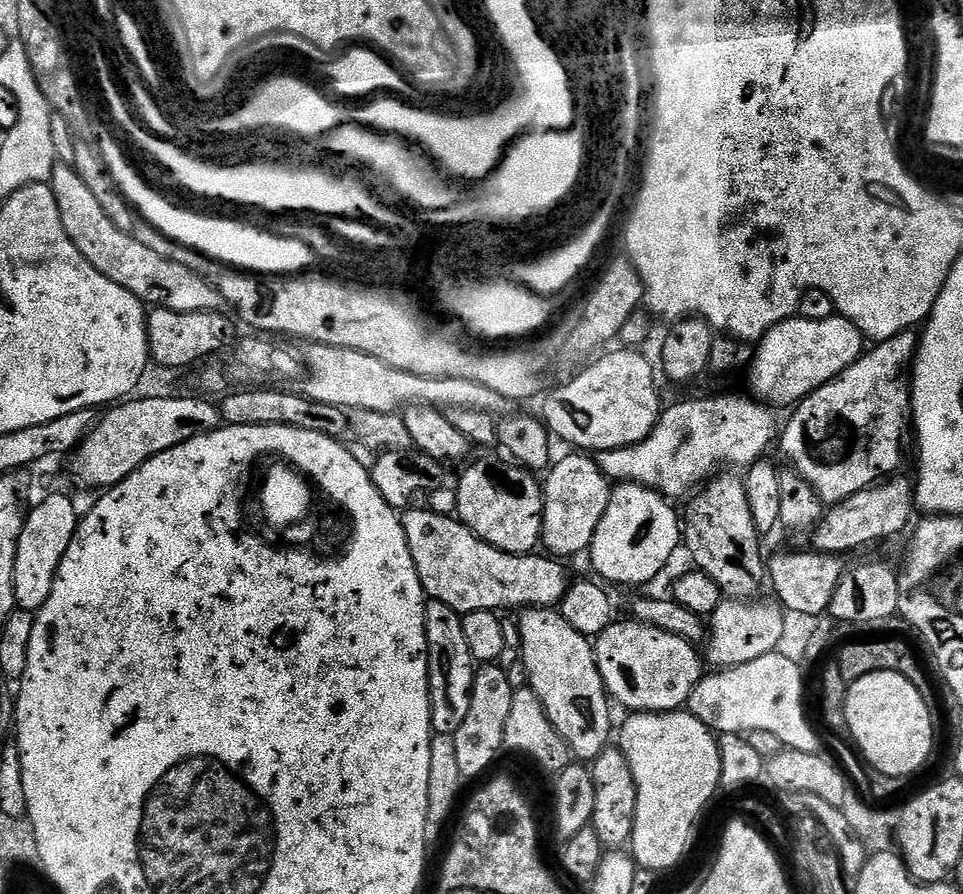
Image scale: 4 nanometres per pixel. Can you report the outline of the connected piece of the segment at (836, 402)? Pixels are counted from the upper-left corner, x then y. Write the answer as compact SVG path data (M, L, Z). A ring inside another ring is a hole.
M909 330L898 334L889 340L881 340L875 346L869 347L860 359L855 360L849 368L842 370L842 374L838 378L834 378L830 382L826 382L818 390L811 392L806 399L801 400L799 404L795 405L792 417L788 420L788 425L783 425L782 431L778 436L778 448L780 444L780 452L786 459L792 463L791 471L799 476L806 484L812 486L812 491L819 496L826 506L834 504L841 504L846 498L850 498L859 492L867 492L869 488L873 487L877 482L883 481L885 478L891 477L892 472L900 464L900 459L904 456L904 443L907 442L908 436L910 440L910 413L914 408L914 401L912 398L912 386L909 380L909 372L913 367L916 350L918 347L918 336L915 331Z

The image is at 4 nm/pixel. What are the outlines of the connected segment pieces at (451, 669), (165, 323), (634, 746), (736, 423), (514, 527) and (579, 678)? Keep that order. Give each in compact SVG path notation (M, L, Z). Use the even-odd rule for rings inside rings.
M428 600L424 605L424 629L428 643L428 685L432 703L432 731L435 735L455 737L458 726L466 722L470 710L472 683L476 668L466 646L466 634L462 630L461 613L456 612L446 602Z
M153 307L147 313L151 363L161 364L164 368L188 368L191 364L206 359L207 356L218 355L228 343L231 345L237 339L236 328L232 325L233 317L223 316L222 313L220 310L175 312L169 308Z
M687 710L633 712L627 718L629 720L618 728L618 746L626 754L626 762L630 762L630 770L634 770L634 782L638 786L638 810L634 818L630 855L643 871L645 868L648 872L664 872L683 858L692 840L696 819L718 793L720 745L712 729Z
M704 396L701 400L680 400L663 409L654 430L642 442L625 448L615 448L595 453L596 465L604 471L609 481L622 484L641 484L659 492L669 501L683 501L691 497L701 486L708 483L713 476L725 470L748 470L761 459L768 447L773 447L778 436L778 424L772 417L773 409L769 405L745 396Z
M470 469L461 478L460 485L456 484L454 488L457 494L455 515L478 539L485 540L498 550L515 556L535 553L544 530L544 490L535 475L528 474L525 477L515 492L514 489L499 484L490 473Z
M529 608L521 611L520 616L520 656L528 675L527 687L532 689L534 695L542 702L554 730L565 742L568 743L569 753L577 761L591 762L602 754L602 750L609 747L614 736L614 724L612 728L612 712L608 709L610 697L604 688L602 674L596 665L596 653L594 644L589 637L578 634L566 618L560 616L559 611L547 608Z

